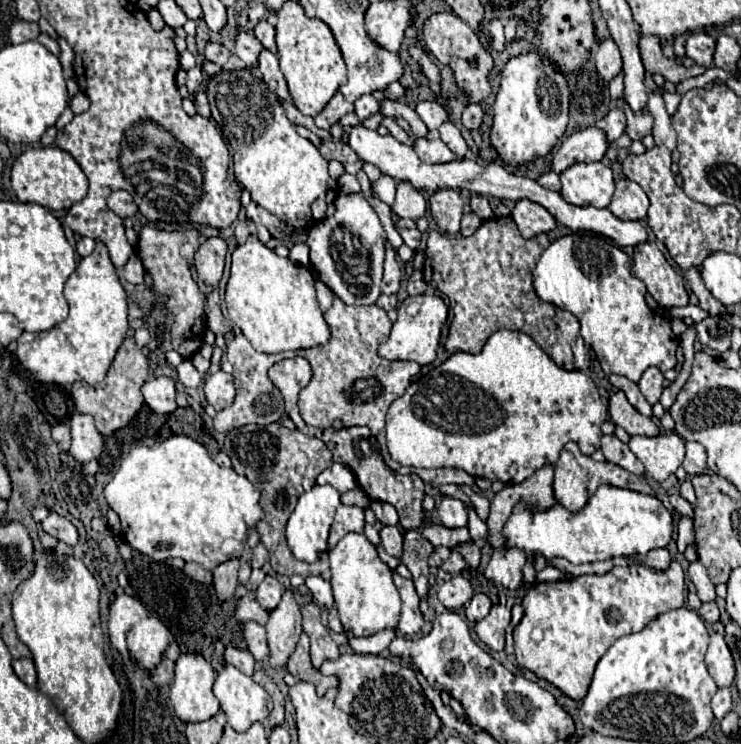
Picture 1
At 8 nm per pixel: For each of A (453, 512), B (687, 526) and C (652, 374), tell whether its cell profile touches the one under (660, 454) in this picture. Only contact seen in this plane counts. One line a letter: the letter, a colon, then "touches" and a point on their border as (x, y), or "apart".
A: apart
B: apart
C: apart

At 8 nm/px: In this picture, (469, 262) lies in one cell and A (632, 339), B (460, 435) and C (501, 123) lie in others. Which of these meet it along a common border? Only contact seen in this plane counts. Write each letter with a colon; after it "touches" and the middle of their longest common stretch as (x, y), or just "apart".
A: touches (555, 305)
B: touches (532, 339)
C: apart

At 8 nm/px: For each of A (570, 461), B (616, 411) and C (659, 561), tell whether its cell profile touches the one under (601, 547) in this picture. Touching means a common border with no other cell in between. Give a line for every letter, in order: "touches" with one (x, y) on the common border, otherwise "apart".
A: touches (597, 489)
B: apart
C: touches (654, 548)

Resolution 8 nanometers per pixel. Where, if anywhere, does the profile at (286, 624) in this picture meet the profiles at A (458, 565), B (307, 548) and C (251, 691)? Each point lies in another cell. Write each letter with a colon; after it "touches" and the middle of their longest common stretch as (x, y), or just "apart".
A: apart
B: apart
C: apart

